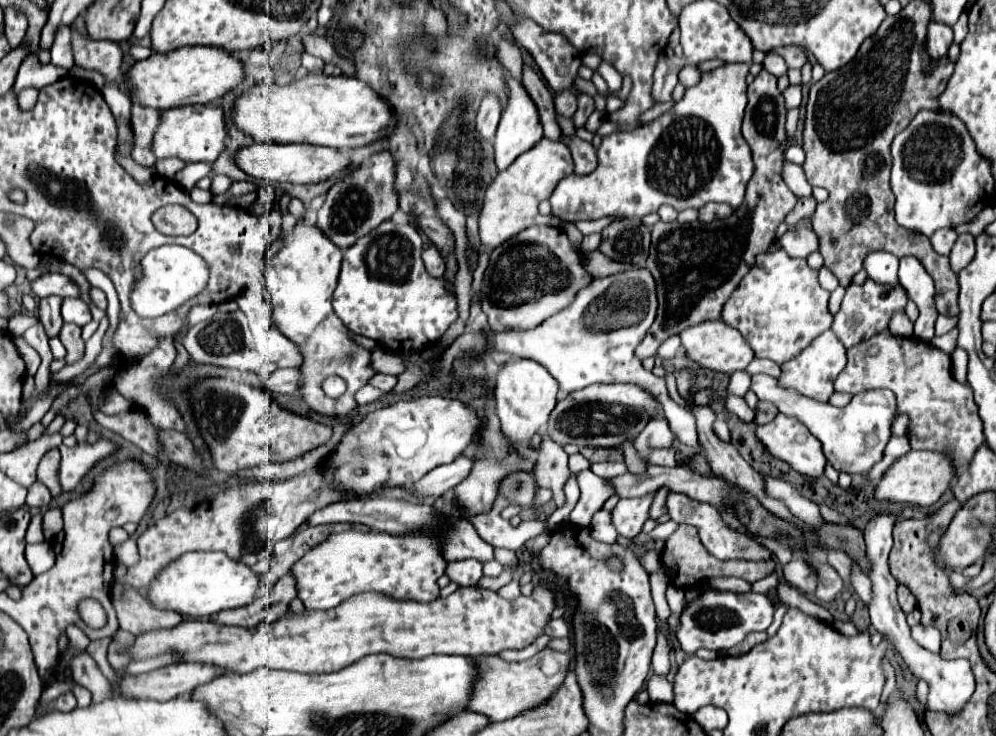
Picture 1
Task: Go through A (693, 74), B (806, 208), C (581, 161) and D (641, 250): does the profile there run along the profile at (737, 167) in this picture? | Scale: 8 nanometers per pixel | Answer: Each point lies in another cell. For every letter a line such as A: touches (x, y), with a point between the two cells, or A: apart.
A: touches (698, 82)
B: apart
C: touches (592, 170)
D: touches (628, 216)

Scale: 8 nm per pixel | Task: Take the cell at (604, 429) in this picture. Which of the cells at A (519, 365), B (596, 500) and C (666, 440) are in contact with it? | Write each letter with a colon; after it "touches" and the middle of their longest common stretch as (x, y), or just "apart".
A: touches (550, 414)
B: apart
C: touches (647, 423)

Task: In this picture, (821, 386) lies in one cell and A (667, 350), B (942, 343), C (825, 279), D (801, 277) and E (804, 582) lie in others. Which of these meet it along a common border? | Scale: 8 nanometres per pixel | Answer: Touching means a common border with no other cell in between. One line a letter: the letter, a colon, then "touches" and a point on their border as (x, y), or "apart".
A: apart
B: apart
C: apart
D: touches (805, 347)
E: apart

